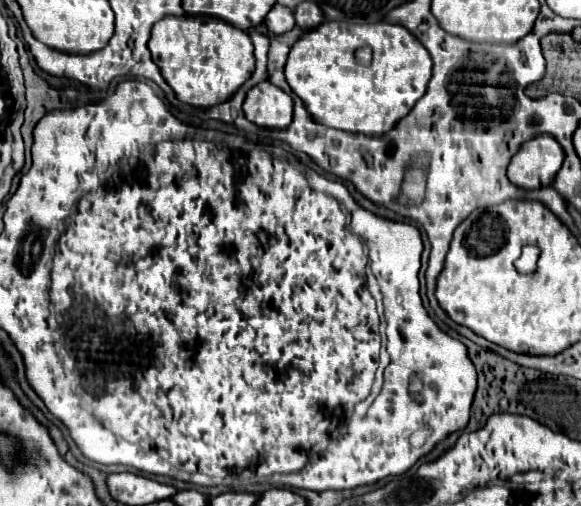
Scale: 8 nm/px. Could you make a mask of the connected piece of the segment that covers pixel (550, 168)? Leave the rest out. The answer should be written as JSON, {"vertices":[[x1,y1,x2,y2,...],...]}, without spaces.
{"vertices":[[548,134,536,136,520,146,508,164,508,180,524,190,550,186,564,162,564,150]]}

